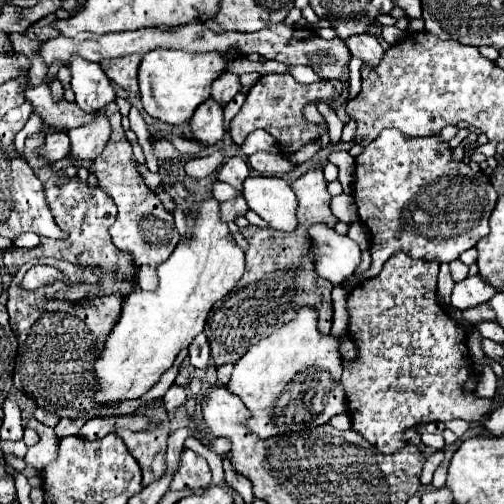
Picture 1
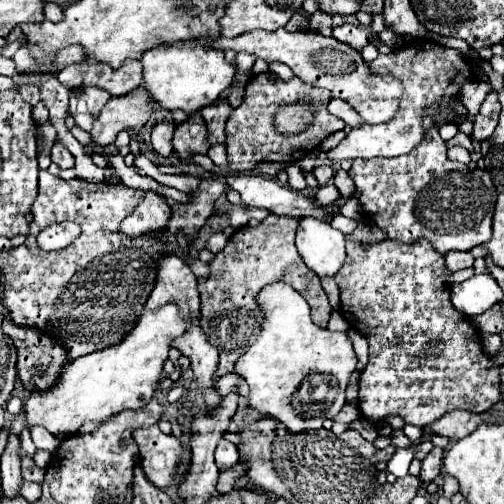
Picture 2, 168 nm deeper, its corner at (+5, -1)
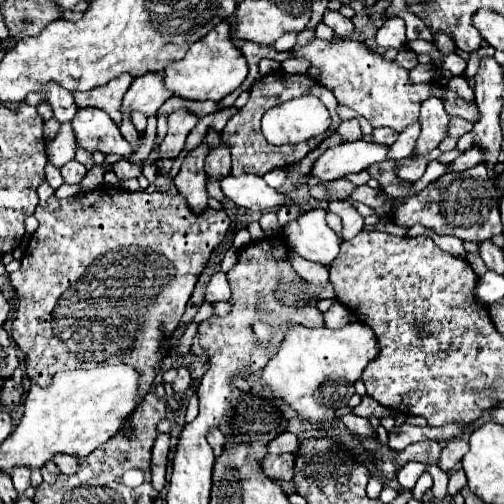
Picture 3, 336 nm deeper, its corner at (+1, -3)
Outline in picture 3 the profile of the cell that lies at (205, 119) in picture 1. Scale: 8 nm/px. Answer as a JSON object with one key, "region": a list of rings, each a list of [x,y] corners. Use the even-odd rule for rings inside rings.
{"region":[[[200,144],[196,150],[192,150],[178,176],[174,178],[174,186],[182,198],[186,198],[188,206],[200,214],[200,210],[208,208],[208,196],[206,196],[206,174],[204,174],[204,160],[208,156],[208,146]]]}

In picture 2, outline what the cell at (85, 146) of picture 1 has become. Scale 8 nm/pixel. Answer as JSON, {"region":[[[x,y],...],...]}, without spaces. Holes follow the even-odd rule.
{"region":[[[142,86],[126,96],[110,98],[92,124],[92,142],[98,146],[106,146],[114,142],[118,132],[126,128],[138,130],[150,118],[150,112],[150,96]]]}

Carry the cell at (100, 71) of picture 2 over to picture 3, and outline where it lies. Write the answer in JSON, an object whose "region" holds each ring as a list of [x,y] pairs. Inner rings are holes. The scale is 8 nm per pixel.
{"region":[[[122,74],[122,76],[114,78],[112,82],[108,82],[106,86],[92,88],[88,92],[74,92],[74,102],[78,108],[100,108],[100,110],[104,110],[120,126],[120,122],[122,122],[120,102],[122,102],[126,90],[130,88],[130,84],[132,84],[132,76]]]}

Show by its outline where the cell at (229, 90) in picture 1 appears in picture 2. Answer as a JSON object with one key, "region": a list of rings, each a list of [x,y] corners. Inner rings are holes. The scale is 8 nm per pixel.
{"region":[[[218,98],[214,106],[204,106],[200,110],[200,114],[206,120],[208,126],[208,142],[216,144],[216,142],[224,142],[226,140],[226,132],[224,132],[224,124],[228,120],[232,112],[232,106],[228,104],[226,98]]]}

